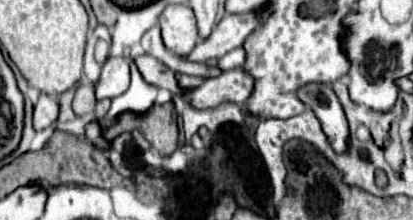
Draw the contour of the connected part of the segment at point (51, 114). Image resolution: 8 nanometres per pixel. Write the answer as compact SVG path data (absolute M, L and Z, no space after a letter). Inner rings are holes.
M41 94L39 102L35 104L35 112L33 112L35 130L43 130L43 128L51 126L57 118L59 118L59 98Z

